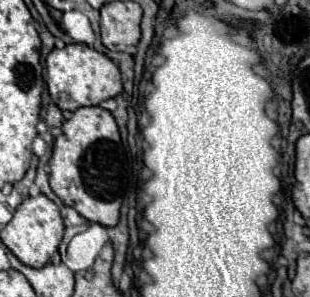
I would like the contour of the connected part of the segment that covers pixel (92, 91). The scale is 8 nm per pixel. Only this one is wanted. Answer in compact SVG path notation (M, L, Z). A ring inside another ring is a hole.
M65 45L63 49L53 49L47 57L47 89L49 89L49 95L53 99L53 103L63 109L63 111L75 111L79 107L85 107L85 105L99 105L101 101L105 99L111 99L111 97L117 97L121 91L123 91L123 83L121 83L121 73L119 73L119 67L103 53L87 47L87 45Z

